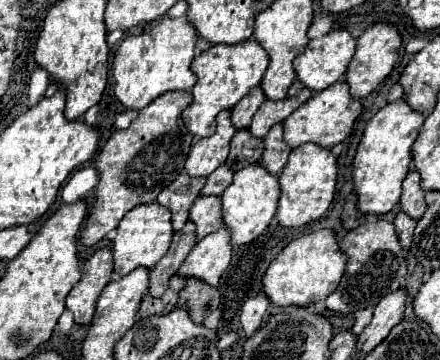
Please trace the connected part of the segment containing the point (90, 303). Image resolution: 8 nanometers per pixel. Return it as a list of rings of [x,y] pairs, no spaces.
[[[100,248],[84,262],[82,278],[66,298],[66,310],[74,314],[76,324],[84,326],[92,322],[96,300],[104,290],[104,286],[110,282],[112,268],[114,268],[114,260],[110,248]]]

